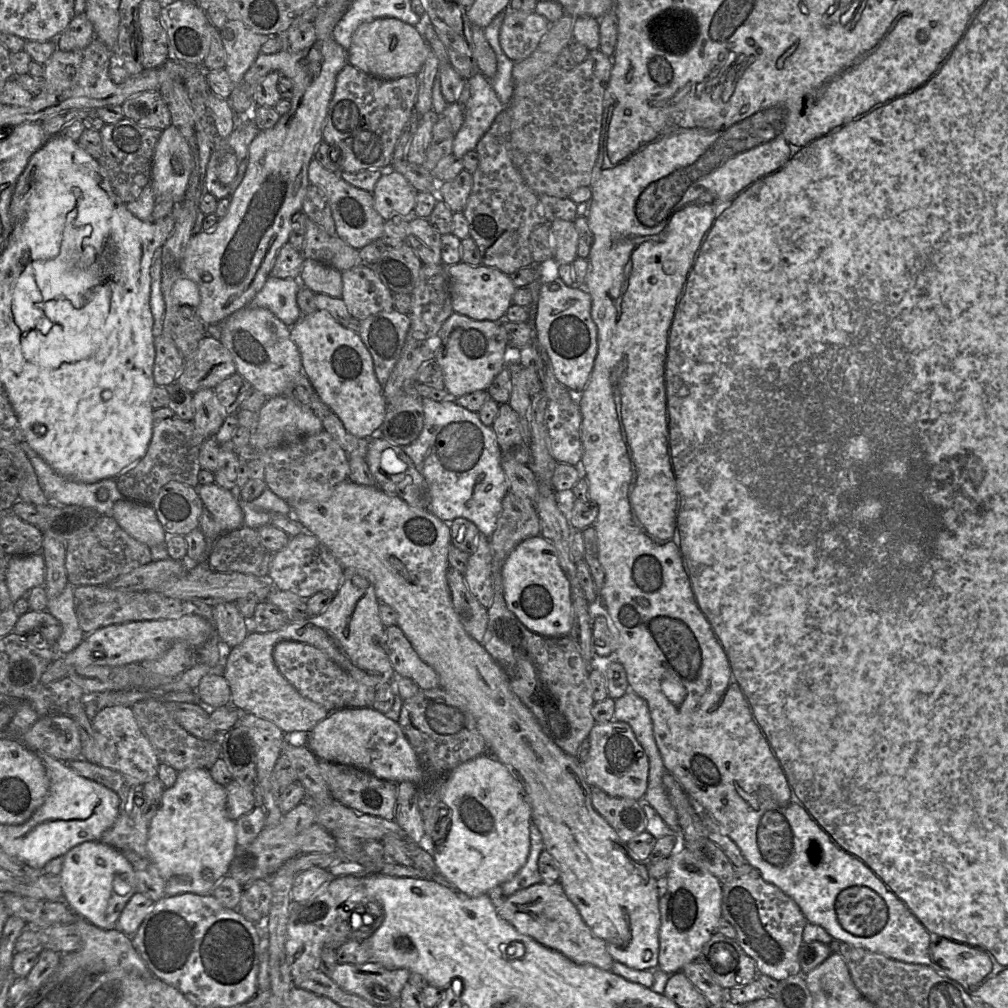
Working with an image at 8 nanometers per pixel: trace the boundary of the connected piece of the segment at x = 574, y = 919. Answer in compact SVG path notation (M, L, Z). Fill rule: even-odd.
M541 881L515 892L506 897L497 912L519 933L559 951L577 964L591 964L606 971L613 965L614 959L607 951L605 943L593 934L559 881L553 883Z

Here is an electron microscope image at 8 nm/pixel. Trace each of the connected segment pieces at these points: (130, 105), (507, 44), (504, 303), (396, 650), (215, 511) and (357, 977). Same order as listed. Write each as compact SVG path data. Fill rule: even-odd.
M158 90L137 93L122 105L124 117L141 127L164 130L171 123L171 116Z
M507 8L499 42L505 55L514 63L531 55L548 31L550 22L535 11Z
M462 261L448 266L447 273L453 312L474 320L506 320L505 314L513 304L513 295L516 290L509 275L484 264L472 266Z
M397 625L386 627L385 635L386 653L395 674L414 680L423 690L440 687L436 671L418 656Z
M216 483L199 485L196 488L205 508L213 515L218 526L218 535L241 528L243 510L237 492L227 490Z
M369 961L364 964L338 963L330 978L346 992L358 995L373 1005L388 1006L399 1001L409 975L408 969L389 970L378 963Z

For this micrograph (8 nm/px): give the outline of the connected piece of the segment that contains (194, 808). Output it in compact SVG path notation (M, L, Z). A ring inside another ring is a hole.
M187 769L178 772L175 784L164 790L162 795L161 804L155 816L149 822L149 831L147 839L147 850L150 862L153 863L161 875L164 885L166 896L174 896L181 893L194 893L198 895L211 895L215 885L228 874L229 866L234 856L236 843L235 834L235 821L229 817L227 808L227 792L225 786L215 782L209 772L209 769Z

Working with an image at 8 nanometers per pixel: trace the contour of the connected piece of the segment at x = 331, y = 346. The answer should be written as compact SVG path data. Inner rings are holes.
M317 310L311 315L302 316L299 321L290 327L290 337L299 351L302 373L309 379L322 402L340 419L346 431L357 438L381 437L376 436L376 434L383 423L387 403L383 387L375 375L372 356L359 334L343 327L327 312Z

